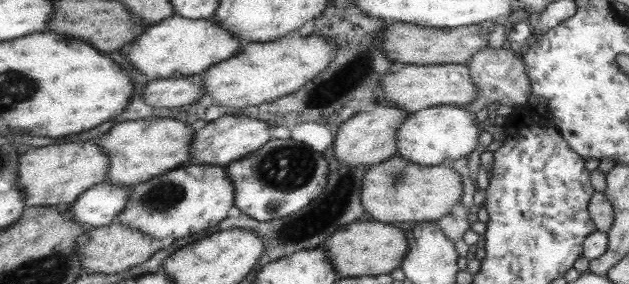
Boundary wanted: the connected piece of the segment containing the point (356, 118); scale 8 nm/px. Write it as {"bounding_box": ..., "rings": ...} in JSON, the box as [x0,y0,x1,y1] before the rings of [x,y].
{"bounding_box":[332,105,407,165],"rings":[[[377,105],[372,111],[354,113],[347,121],[339,126],[335,133],[332,153],[334,159],[342,165],[377,165],[394,157],[396,153],[395,131],[400,128],[406,118],[407,112],[399,108]]]}

